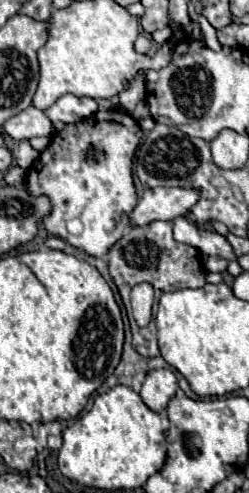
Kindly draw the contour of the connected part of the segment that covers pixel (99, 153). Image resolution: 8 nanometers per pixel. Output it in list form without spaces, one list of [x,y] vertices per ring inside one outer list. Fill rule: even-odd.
[[[121,109],[97,111],[79,123],[65,125],[25,173],[27,193],[45,195],[51,201],[51,213],[41,219],[43,227],[73,247],[103,257],[129,227],[129,213],[137,205],[131,165],[141,137],[139,123]]]

